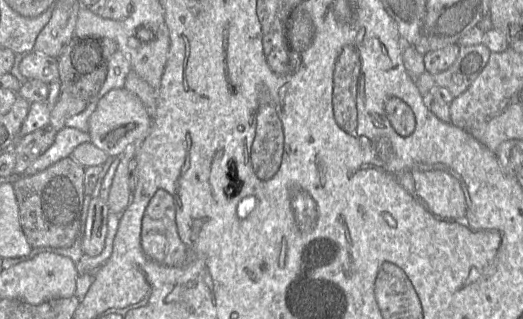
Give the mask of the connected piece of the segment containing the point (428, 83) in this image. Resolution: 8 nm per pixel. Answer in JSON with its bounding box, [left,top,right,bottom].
[415,43,491,98]

